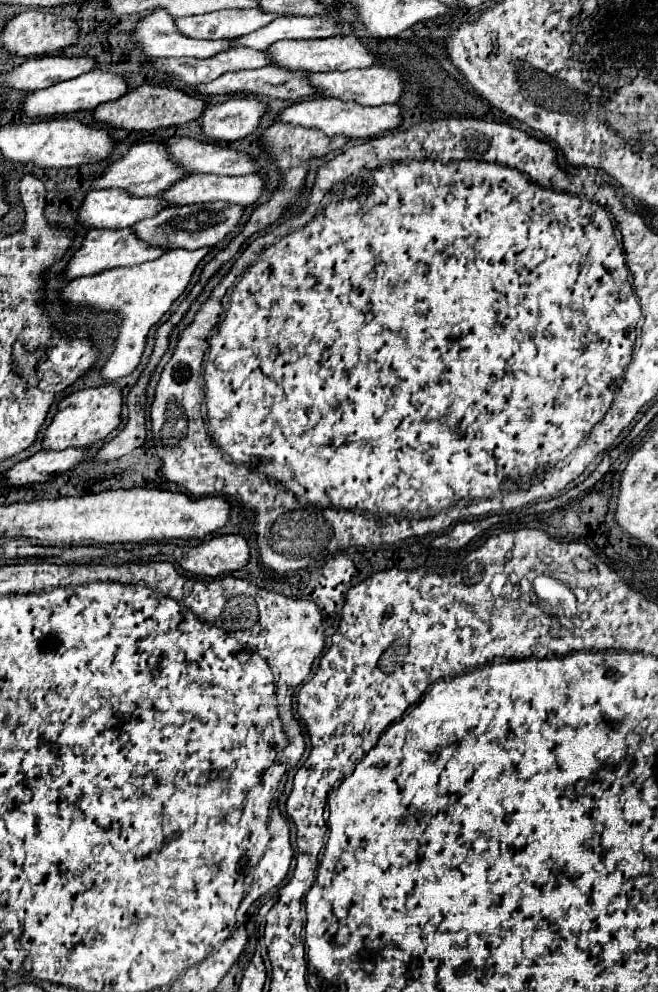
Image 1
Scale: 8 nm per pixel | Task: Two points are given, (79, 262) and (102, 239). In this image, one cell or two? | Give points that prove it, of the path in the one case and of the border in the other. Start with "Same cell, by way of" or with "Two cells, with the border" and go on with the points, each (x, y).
Same cell, by way of (86, 261)

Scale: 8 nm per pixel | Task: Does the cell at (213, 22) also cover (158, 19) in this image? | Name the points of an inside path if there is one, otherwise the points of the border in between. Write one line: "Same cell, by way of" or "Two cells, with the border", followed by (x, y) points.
Two cells, with the border (173, 17), (176, 29), (178, 29), (180, 33), (183, 33), (183, 36), (203, 40), (230, 39)

